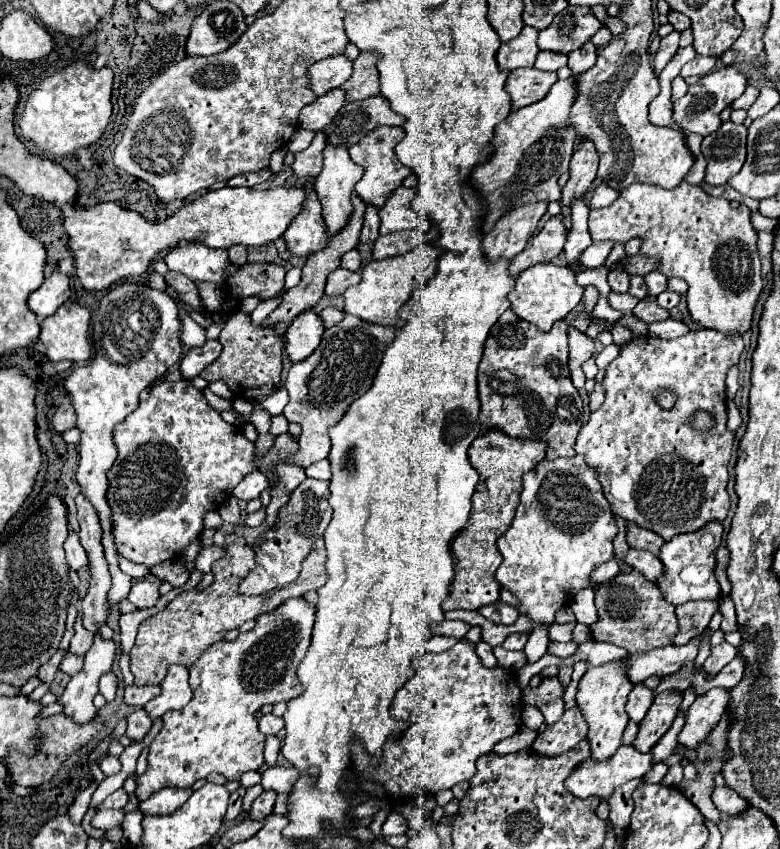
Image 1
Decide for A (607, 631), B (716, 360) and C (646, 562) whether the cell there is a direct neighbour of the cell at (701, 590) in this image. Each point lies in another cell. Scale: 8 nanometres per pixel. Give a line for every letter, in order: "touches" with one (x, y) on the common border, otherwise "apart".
A: touches (662, 595)
B: touches (692, 531)
C: touches (662, 567)

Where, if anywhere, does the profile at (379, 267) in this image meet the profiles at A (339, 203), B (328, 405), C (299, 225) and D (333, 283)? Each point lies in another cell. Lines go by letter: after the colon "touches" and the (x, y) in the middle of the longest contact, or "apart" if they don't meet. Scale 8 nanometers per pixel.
A: apart
B: touches (370, 322)
C: apart
D: touches (354, 284)

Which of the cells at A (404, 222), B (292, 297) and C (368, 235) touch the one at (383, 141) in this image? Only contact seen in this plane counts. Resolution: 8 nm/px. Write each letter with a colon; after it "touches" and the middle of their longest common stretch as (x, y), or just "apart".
A: touches (391, 195)
B: touches (360, 197)
C: touches (373, 205)

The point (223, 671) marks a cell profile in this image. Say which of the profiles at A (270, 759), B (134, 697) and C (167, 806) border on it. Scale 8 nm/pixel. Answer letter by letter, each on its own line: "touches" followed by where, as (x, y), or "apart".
A: touches (262, 751)
B: apart
C: touches (164, 788)

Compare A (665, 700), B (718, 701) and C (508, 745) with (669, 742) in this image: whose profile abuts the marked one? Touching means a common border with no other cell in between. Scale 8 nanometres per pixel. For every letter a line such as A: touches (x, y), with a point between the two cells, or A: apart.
A: touches (666, 732)
B: touches (681, 729)
C: apart

